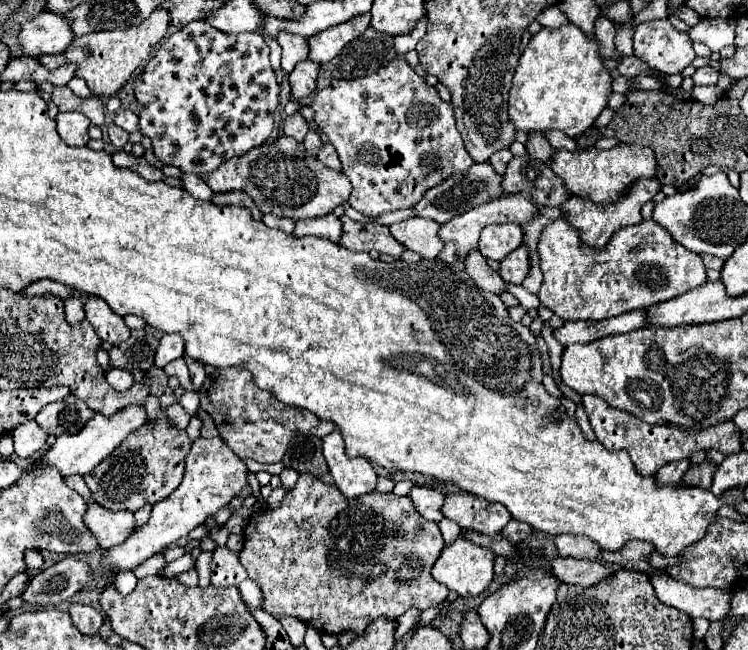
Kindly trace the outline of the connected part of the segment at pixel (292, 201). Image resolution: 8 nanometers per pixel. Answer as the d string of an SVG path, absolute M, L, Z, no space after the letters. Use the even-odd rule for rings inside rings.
M286 136L226 160L216 172L202 176L202 180L214 192L246 190L262 214L276 214L292 220L326 216L338 204L344 204L352 192L352 184L342 172L324 168L316 158L308 156L304 144Z

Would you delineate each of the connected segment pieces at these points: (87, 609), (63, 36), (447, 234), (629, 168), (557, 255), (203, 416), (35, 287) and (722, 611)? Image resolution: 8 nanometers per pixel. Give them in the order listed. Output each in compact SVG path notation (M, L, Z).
M72 604L68 612L74 618L74 626L78 626L78 630L82 634L98 634L100 626L104 624L104 616L92 606Z
M44 10L20 30L18 38L24 54L32 58L38 54L62 54L76 38L70 24L72 22L64 14Z
M516 192L516 194L506 194L506 196L498 196L486 204L480 204L476 208L470 208L468 212L452 218L450 222L442 224L440 228L440 238L444 240L444 250L440 254L440 260L444 262L456 262L456 260L464 260L466 252L470 252L470 248L478 246L478 238L484 226L488 224L506 224L506 222L516 222L516 224L526 224L532 218L540 216L540 206L532 200L532 196L528 192Z
M618 144L610 150L598 150L598 148L584 148L584 150L574 150L568 152L564 148L554 150L550 168L558 178L564 180L566 188L572 194L580 194L590 198L592 202L616 202L626 188L636 180L636 178L654 178L656 170L656 160L654 152L650 148L634 148L628 144Z
M556 218L548 222L540 234L538 258L540 270L544 274L538 298L562 320L606 320L624 312L648 308L650 304L672 300L674 296L680 296L706 284L706 266L700 254L686 252L686 248L672 240L670 232L654 220L644 220L642 224L626 226L618 230L604 248L592 248L582 242L578 228L574 228L564 218Z
M200 410L198 416L200 416L200 420L202 420L202 436L204 436L204 438L218 436L218 430L216 430L216 424L214 424L212 416L210 416L208 412L204 412L204 410Z
M38 280L38 282L32 282L28 284L24 290L20 290L20 294L26 294L26 296L44 296L44 294L54 294L54 296L60 296L60 298L68 298L72 296L70 288L60 284L60 282L54 282L54 280Z
M650 576L658 600L686 612L690 618L724 620L730 614L732 592L718 588L690 588L670 576Z

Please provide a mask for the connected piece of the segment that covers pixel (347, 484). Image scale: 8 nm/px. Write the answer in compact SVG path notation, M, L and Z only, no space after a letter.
M338 430L322 438L322 452L338 490L346 498L358 498L376 488L378 474L366 458L348 458Z

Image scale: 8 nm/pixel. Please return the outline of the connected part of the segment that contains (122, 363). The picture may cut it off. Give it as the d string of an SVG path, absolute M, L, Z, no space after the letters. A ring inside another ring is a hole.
M146 334L140 340L128 338L110 350L110 362L124 370L150 370L154 366L154 356L158 348L158 338Z

